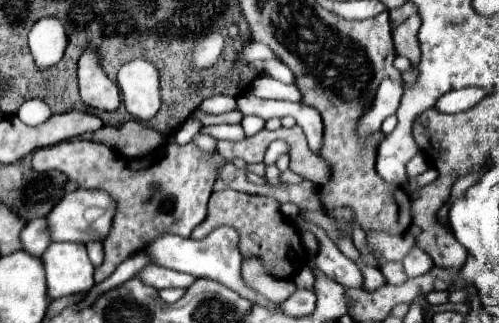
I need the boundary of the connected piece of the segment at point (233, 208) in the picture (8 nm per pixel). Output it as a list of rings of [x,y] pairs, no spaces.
[[[214,191],[208,201],[206,219],[192,231],[192,239],[206,237],[218,225],[232,225],[240,235],[240,253],[242,257],[260,257],[266,265],[266,271],[276,279],[290,279],[290,273],[306,261],[306,251],[292,231],[292,221],[288,221],[278,209],[276,199],[248,195],[240,191]]]

